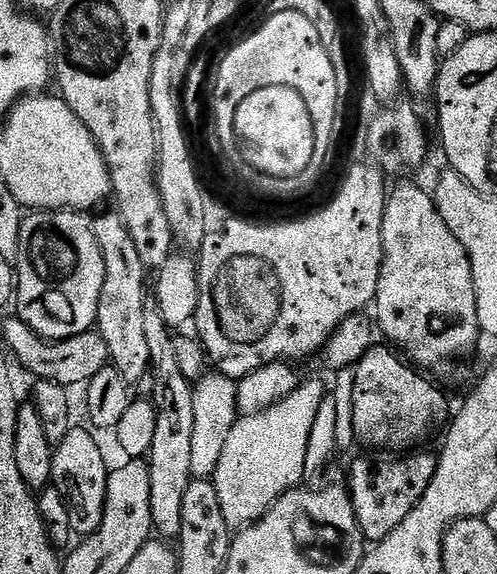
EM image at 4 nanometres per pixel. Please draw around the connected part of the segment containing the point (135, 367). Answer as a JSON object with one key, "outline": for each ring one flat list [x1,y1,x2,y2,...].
{"outline":[[116,212,102,214,93,219,94,235,104,256,104,288,100,288,100,304,96,329,108,344,110,365,124,376,124,380,136,384,140,376,151,372,147,336,143,329,144,304,148,297,148,271,136,252,136,243,128,236,124,220]]}

